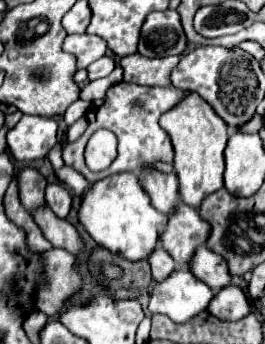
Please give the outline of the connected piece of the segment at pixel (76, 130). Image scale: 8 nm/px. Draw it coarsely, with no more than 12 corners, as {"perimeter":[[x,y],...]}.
{"perimeter":[[86,117],[68,129],[68,143],[76,141],[88,127]]}

